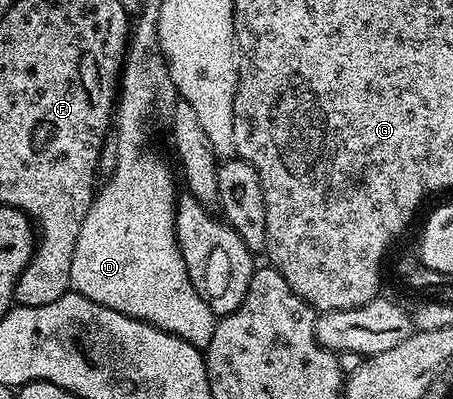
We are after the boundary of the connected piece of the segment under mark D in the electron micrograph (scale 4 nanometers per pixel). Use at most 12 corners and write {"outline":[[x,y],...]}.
{"outline":[[123,156],[70,288],[205,350],[216,318],[174,230],[176,173]]}

